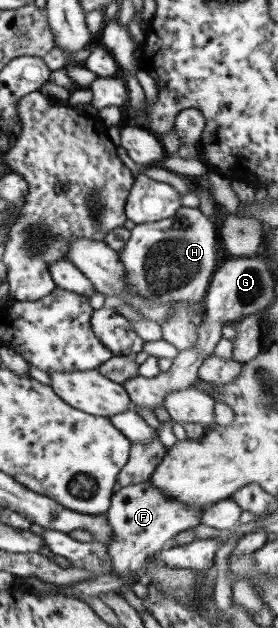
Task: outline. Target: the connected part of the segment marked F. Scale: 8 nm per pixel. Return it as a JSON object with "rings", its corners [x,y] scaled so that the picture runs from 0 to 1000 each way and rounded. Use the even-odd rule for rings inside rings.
{"rings":[[[532,766],[439,775],[399,790],[399,804],[374,818],[378,826],[406,844],[406,861],[385,868],[399,885],[403,911],[457,917],[486,914],[500,904],[525,898],[532,887],[572,879],[612,857],[622,857],[647,847],[712,838],[723,833],[730,812],[734,807],[680,806],[680,803],[626,796]]]}

